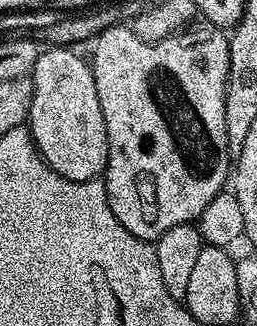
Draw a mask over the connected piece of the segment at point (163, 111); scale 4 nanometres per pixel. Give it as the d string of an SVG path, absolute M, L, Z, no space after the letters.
M193 24L161 42L143 42L127 25L122 25L103 30L91 47L90 65L108 137L108 164L102 181L110 208L114 216L118 216L122 228L144 242L155 243L157 238L170 232L170 228L195 223L206 204L222 193L229 181L230 155L226 136L228 40L229 35L221 27Z

